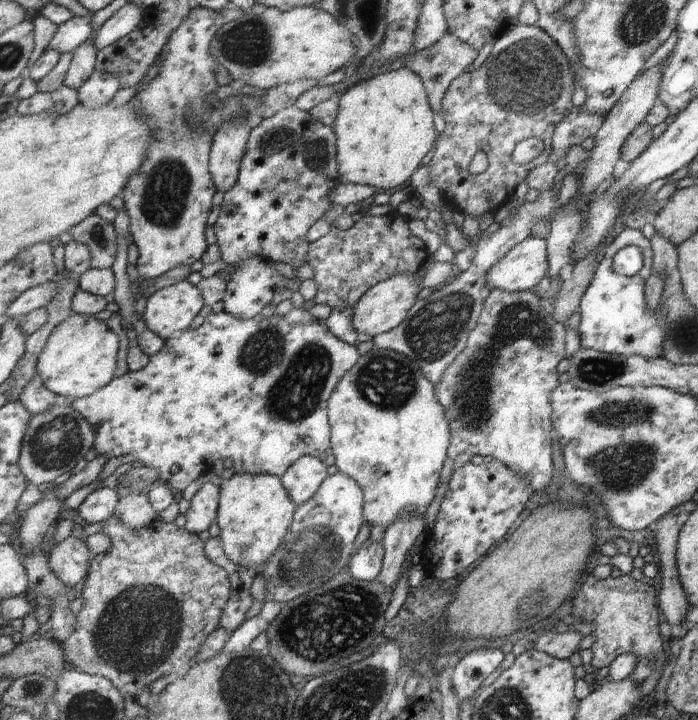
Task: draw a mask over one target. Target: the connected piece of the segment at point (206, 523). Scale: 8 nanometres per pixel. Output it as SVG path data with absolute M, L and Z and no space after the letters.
M205 483L194 495L191 510L185 517L184 528L194 534L210 530L217 520L220 505L221 489L215 484Z

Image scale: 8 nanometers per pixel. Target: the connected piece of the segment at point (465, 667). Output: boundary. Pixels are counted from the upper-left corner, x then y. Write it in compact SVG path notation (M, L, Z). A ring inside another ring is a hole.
M479 647L464 655L452 674L453 686L460 702L475 696L485 678L491 676L503 660L505 654L496 648Z

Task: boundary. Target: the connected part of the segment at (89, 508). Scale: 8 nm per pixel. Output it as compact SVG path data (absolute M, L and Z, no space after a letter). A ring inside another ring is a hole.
M115 488L99 489L91 493L76 511L89 524L106 522L114 516L120 500Z

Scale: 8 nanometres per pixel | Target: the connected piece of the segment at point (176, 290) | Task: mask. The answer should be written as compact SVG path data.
M181 281L154 292L142 318L147 328L167 340L189 329L205 305L198 285Z

